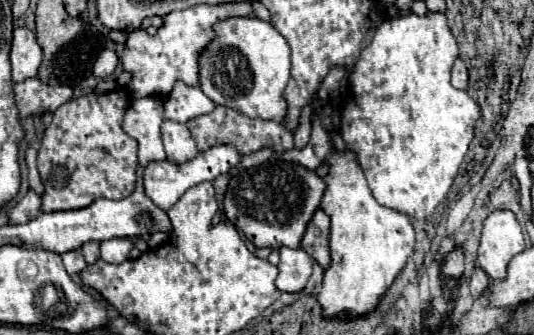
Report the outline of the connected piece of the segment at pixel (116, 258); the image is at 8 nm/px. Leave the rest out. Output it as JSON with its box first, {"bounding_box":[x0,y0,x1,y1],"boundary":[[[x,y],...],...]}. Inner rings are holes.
{"bounding_box":[101,238,148,264],"boundary":[[[111,238],[111,240],[101,242],[101,258],[111,264],[121,264],[127,260],[129,250],[134,247],[137,247],[141,252],[148,250],[148,244],[142,238],[135,241],[129,238]]]}

